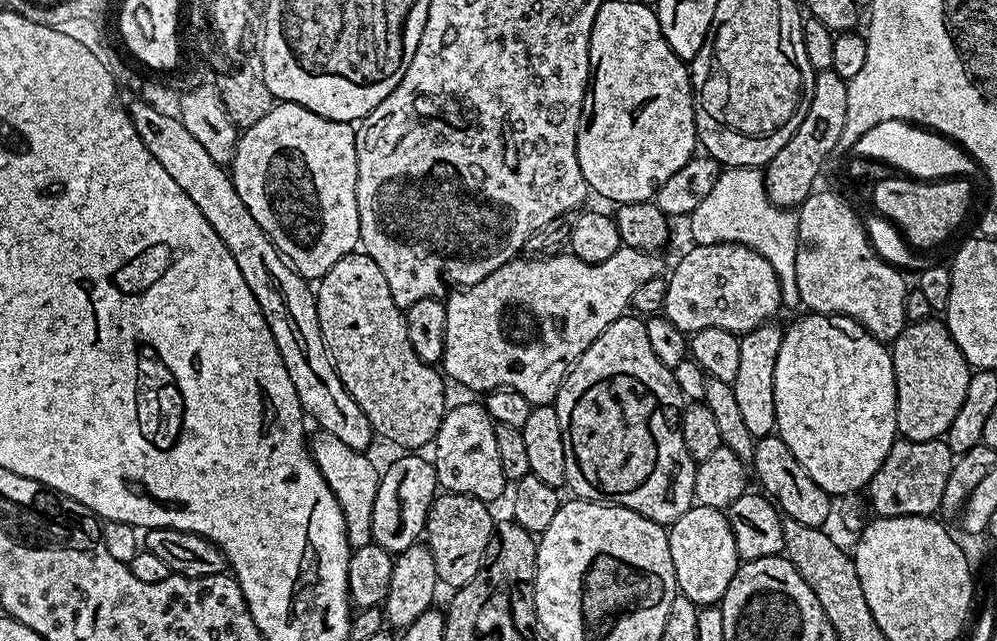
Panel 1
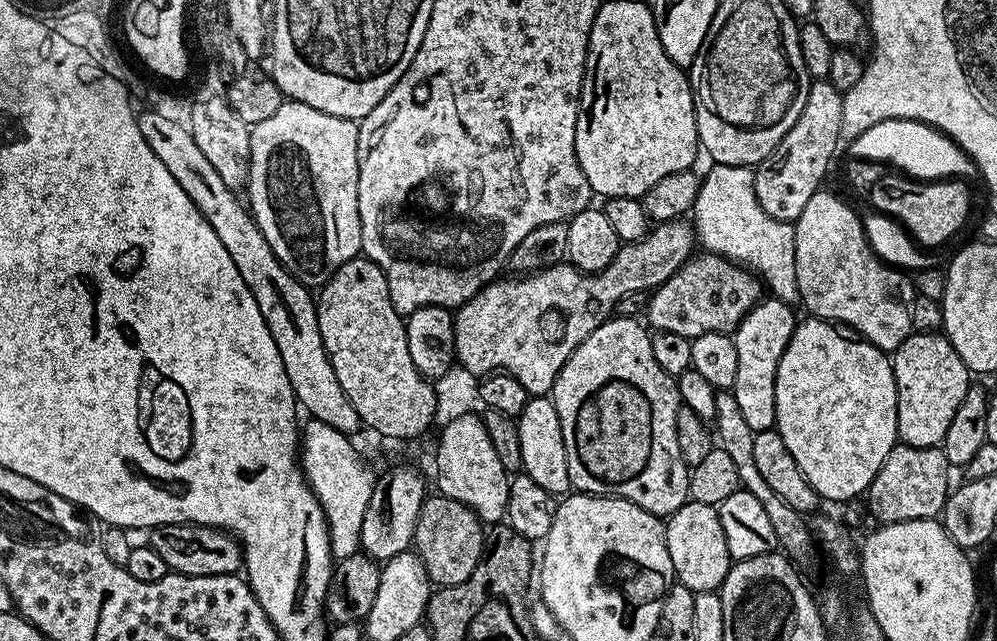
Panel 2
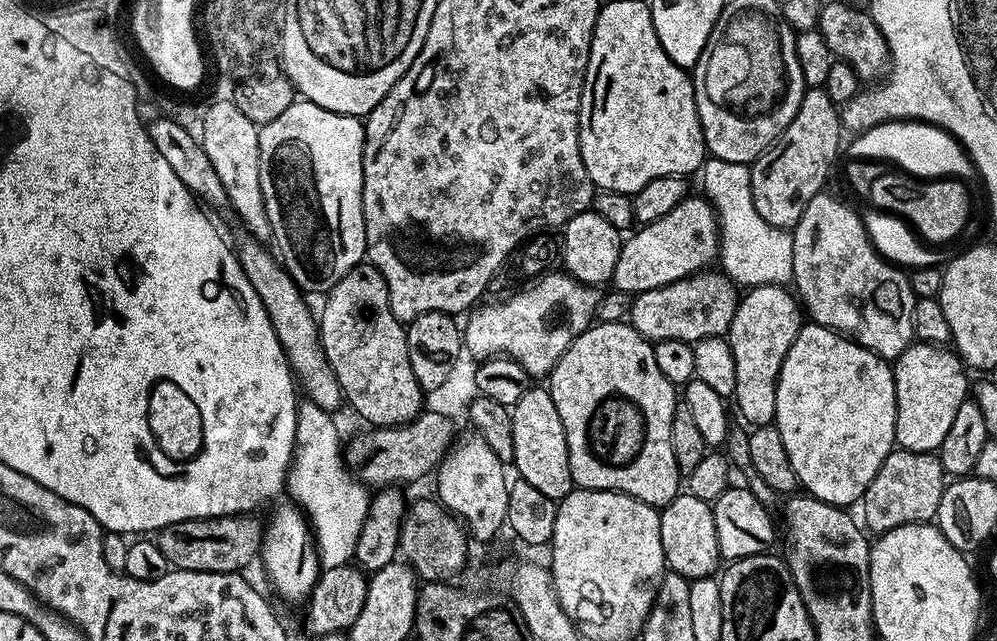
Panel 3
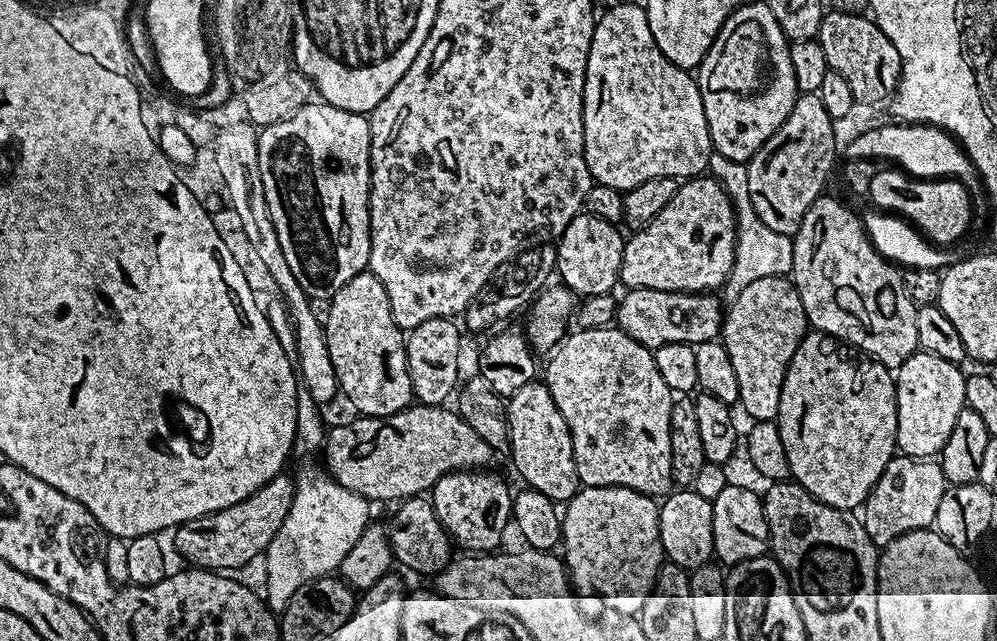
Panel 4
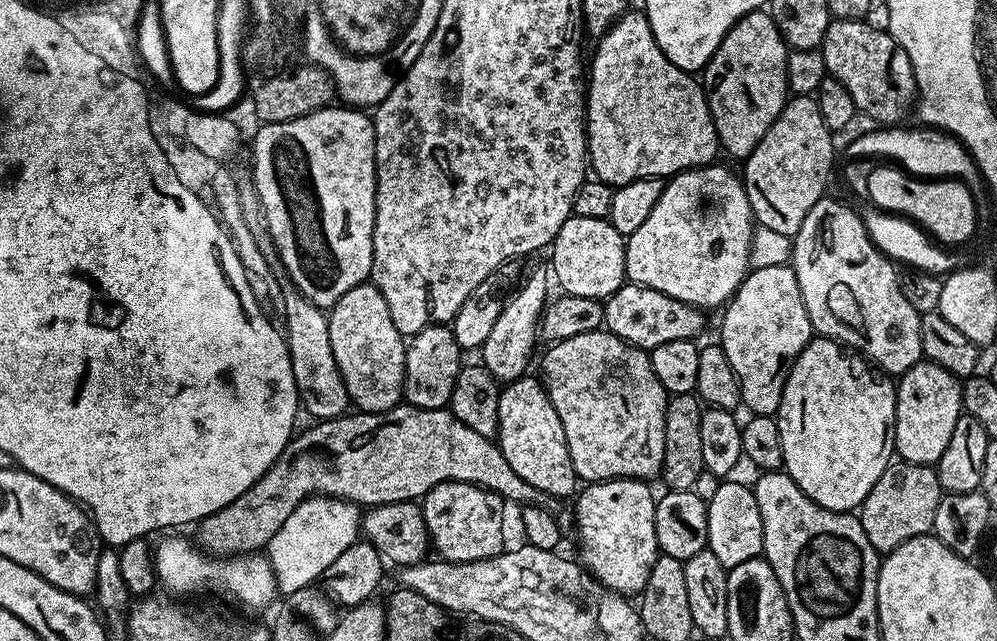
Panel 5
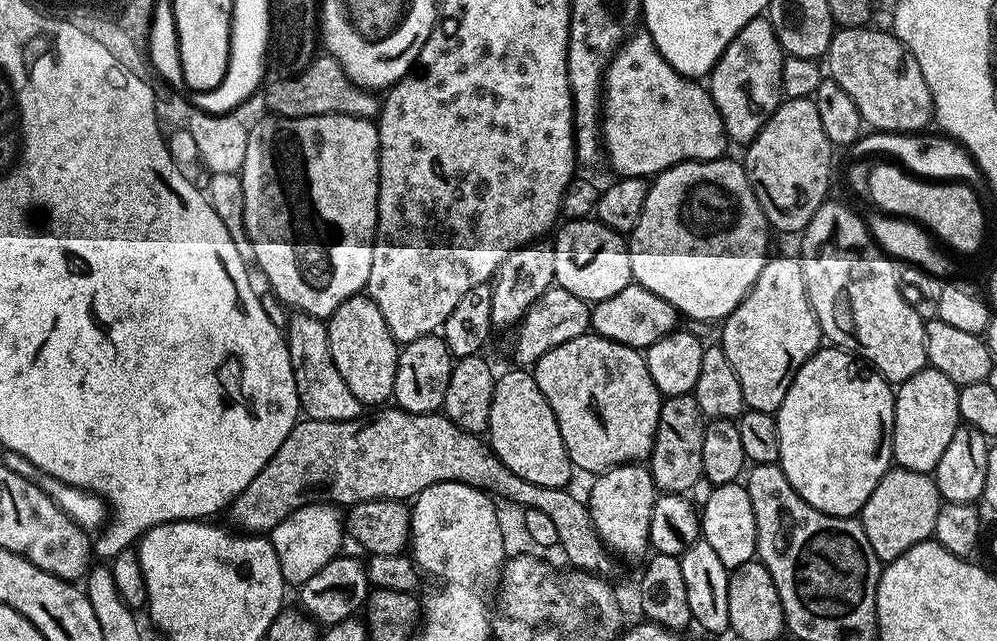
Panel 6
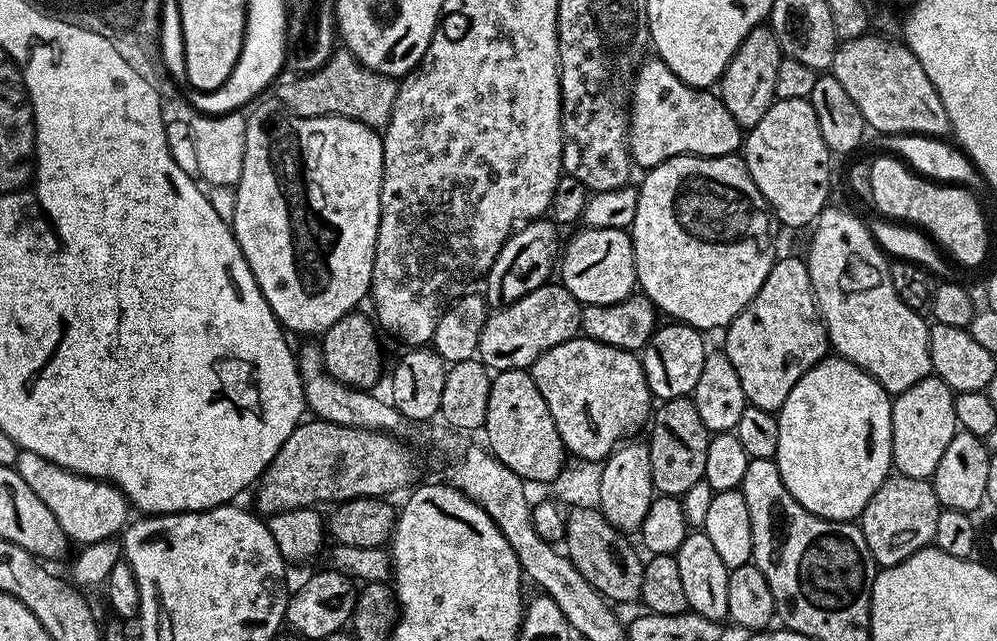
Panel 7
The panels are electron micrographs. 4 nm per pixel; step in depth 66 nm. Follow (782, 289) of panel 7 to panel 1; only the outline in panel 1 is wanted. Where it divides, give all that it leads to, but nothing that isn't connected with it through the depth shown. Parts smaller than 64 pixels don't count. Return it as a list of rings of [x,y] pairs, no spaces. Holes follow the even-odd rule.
[[[769,322],[758,325],[754,330],[740,336],[742,346],[738,378],[732,388],[739,412],[750,434],[755,438],[770,436],[776,432],[776,411],[774,410],[774,362],[778,362],[778,350],[782,346],[784,333],[781,325]]]

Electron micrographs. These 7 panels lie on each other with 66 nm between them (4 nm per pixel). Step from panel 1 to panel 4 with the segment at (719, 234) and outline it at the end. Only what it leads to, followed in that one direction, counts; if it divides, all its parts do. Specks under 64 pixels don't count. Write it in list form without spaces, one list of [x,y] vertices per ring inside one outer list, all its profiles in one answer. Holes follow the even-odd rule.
[[[713,151],[708,172],[726,190],[732,200],[732,209],[736,211],[736,249],[734,262],[726,281],[729,293],[735,294],[746,290],[750,282],[758,282],[758,278],[774,278],[788,276],[794,266],[793,237],[778,234],[778,230],[770,230],[758,214],[754,214],[754,206],[750,202],[750,178],[748,177],[747,163],[739,164],[722,154]]]

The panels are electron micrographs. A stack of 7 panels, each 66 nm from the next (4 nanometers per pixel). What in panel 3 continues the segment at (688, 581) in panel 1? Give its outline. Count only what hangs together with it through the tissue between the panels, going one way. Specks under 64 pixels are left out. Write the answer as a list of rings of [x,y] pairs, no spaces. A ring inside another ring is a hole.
[[[687,494],[675,496],[660,512],[664,563],[669,569],[694,581],[713,575],[721,567],[722,557],[718,546],[718,530],[714,526],[712,504]]]

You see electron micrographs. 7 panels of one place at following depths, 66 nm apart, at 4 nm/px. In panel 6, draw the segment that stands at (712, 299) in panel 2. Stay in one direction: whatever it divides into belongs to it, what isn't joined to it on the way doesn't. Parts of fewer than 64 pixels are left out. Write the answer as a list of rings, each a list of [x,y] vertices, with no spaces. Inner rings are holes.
[[[635,282],[618,290],[618,294],[614,294],[614,298],[595,301],[591,305],[591,312],[591,331],[595,335],[618,342],[622,346],[641,350],[654,346],[654,342],[666,338],[678,328],[678,324],[676,324],[678,313],[673,304]]]

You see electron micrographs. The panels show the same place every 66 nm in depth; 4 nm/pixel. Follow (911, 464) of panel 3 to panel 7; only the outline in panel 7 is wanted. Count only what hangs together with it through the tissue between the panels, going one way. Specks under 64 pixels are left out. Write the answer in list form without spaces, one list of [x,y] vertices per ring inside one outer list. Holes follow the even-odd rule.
[[[890,474],[884,479],[882,486],[874,490],[874,498],[866,502],[858,523],[866,538],[866,546],[870,546],[870,554],[876,559],[877,565],[880,568],[889,568],[935,541],[941,511],[931,479]]]

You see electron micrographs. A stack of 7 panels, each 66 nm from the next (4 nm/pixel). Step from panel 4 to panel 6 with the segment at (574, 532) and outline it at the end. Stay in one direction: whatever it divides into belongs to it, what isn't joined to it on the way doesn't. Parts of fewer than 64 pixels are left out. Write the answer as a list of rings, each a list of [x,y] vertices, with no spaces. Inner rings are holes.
[[[643,463],[620,464],[609,472],[597,475],[592,490],[586,495],[588,513],[592,515],[592,525],[601,540],[617,557],[640,556],[649,551],[650,514],[654,510],[654,502],[658,489],[652,477],[651,467]]]

